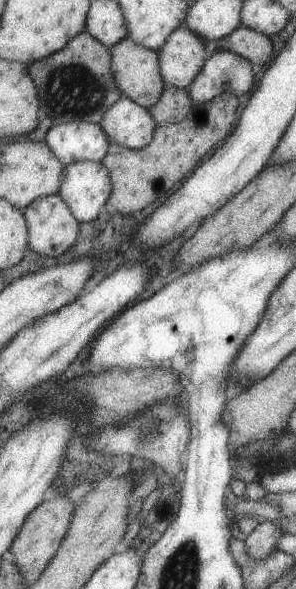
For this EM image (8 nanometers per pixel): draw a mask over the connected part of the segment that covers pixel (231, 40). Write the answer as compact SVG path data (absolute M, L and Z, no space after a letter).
M242 25L222 39L205 41L204 49L208 56L214 52L231 51L234 55L260 66L270 61L272 57L270 38Z

